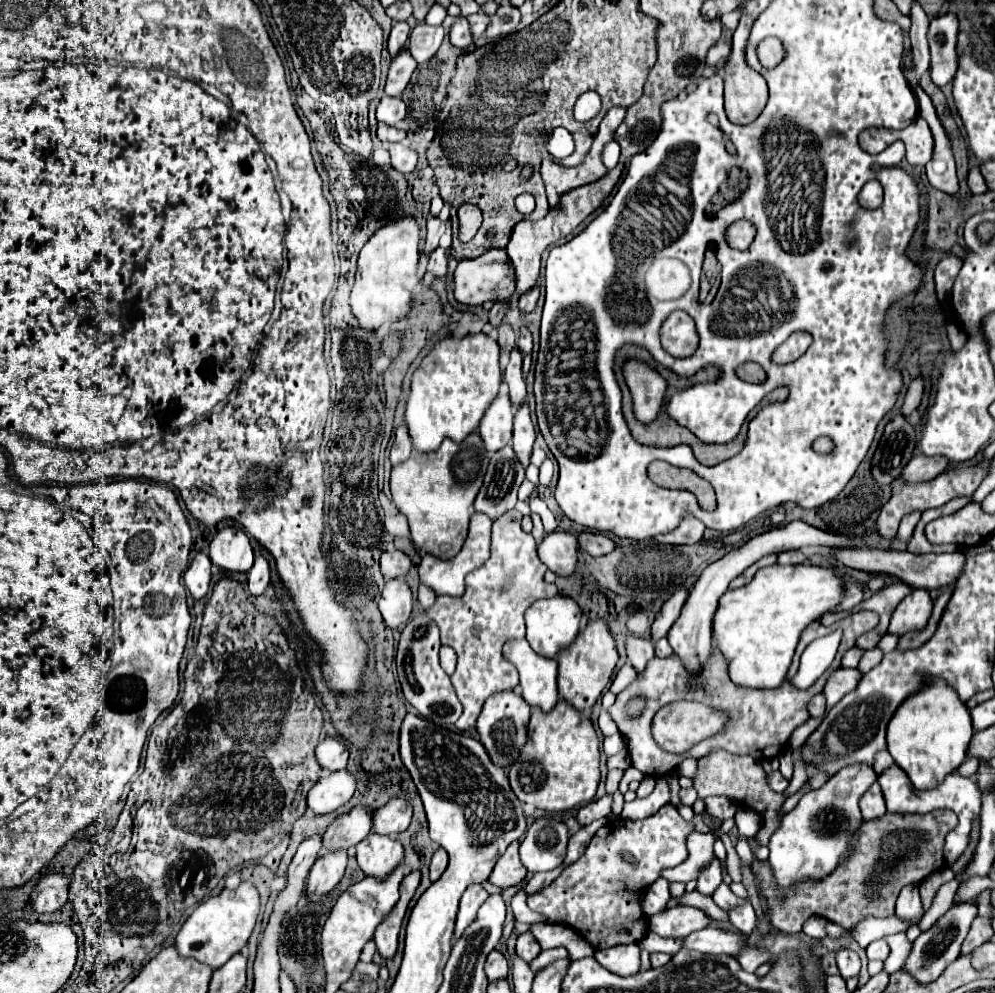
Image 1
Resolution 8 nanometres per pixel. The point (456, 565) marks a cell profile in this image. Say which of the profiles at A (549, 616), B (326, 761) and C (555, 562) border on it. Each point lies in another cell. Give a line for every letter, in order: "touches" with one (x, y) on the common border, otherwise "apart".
A: apart
B: apart
C: apart

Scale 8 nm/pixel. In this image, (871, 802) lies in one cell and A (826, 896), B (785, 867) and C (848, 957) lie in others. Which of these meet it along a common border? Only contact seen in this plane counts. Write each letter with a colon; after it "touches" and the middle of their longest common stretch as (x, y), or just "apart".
A: touches (874, 818)
B: touches (860, 799)
C: apart

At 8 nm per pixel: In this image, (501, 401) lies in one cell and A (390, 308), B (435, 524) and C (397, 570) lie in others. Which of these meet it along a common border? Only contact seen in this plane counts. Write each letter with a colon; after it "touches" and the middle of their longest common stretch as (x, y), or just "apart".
A: apart
B: touches (483, 443)
C: apart

